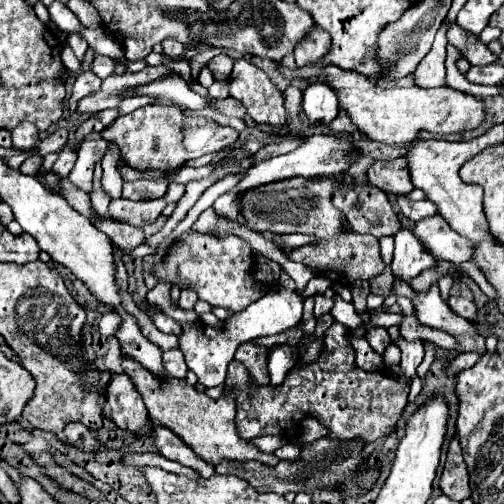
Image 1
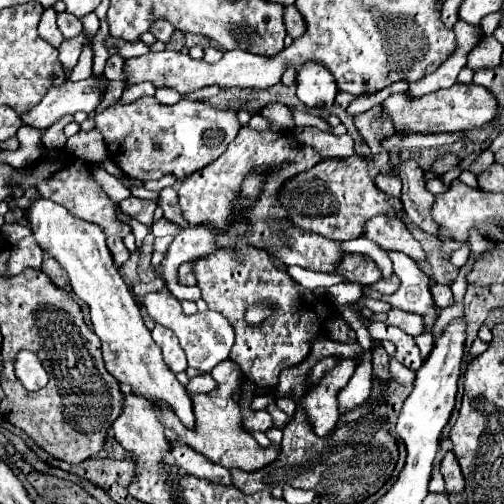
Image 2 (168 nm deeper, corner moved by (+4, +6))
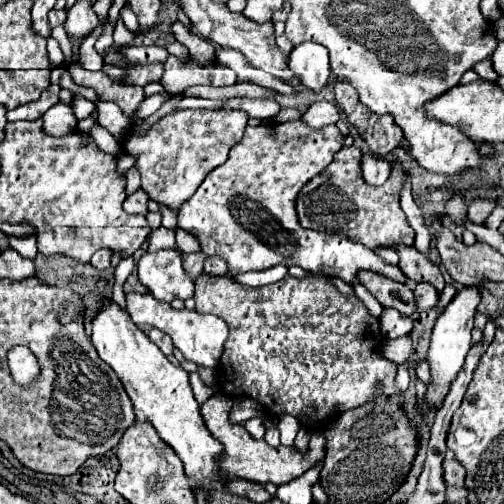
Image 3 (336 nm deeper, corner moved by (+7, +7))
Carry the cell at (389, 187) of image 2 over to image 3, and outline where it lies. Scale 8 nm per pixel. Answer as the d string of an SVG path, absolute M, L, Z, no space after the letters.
M366 153L362 155L362 173L368 185L384 185L390 177L390 163L378 155Z

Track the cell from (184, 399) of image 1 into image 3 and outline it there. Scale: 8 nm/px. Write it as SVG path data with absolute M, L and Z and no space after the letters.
M216 393L202 405L202 417L206 421L208 431L212 433L214 439L218 439L224 445L224 473L228 473L230 479L246 479L246 481L256 481L260 485L264 483L274 483L274 485L284 485L300 475L304 475L308 469L318 465L325 457L325 437L322 431L313 432L308 451L300 453L296 447L270 447L266 441L256 441L250 437L250 433L242 425L230 423L228 415L232 409L232 399L226 395Z

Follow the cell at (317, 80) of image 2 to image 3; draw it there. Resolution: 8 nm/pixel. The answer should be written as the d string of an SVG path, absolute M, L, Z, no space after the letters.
M304 41L296 45L288 55L290 69L300 77L302 85L310 87L312 91L322 91L326 85L330 67L328 67L328 51L322 45L312 41Z

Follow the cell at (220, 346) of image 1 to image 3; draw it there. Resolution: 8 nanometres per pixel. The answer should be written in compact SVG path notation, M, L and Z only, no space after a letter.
M128 293L126 301L128 301L128 313L130 313L132 321L136 325L148 323L148 325L158 327L164 333L168 333L172 337L172 341L174 341L174 347L180 349L180 353L184 355L186 361L194 361L196 365L210 367L210 369L214 369L218 365L220 355L222 355L222 345L224 345L224 341L228 337L228 325L220 317L216 317L216 315L200 315L200 313L188 311L188 309L176 311L168 303L152 299L150 293L146 293L146 295Z

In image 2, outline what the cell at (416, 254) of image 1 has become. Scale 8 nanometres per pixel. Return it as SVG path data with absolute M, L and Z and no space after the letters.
M389 250L387 254L393 260L393 270L397 278L401 280L399 290L393 296L389 296L387 302L399 310L437 320L439 312L431 296L431 278L421 270L419 262L403 252Z

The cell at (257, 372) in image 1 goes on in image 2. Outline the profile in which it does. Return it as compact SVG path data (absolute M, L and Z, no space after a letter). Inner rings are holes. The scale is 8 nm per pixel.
M241 238L235 246L217 248L209 256L197 258L191 264L207 306L221 312L235 326L237 334L229 358L237 362L245 378L255 382L259 388L277 386L279 372L299 364L307 356L313 336L321 332L323 320L331 314L325 302L311 290L297 284L287 272L275 270L267 252L251 246L245 238ZM259 300L275 302L277 310L271 318L267 318L267 322L263 322L263 326L247 326L247 322L243 322L245 308Z

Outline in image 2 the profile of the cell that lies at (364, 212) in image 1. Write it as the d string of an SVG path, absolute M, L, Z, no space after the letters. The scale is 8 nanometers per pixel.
M389 214L373 216L365 224L365 238L379 244L383 250L399 250L411 258L419 258L419 262L423 262L423 270L431 274L421 244L411 236L411 232L407 230L407 226L399 216L389 216Z

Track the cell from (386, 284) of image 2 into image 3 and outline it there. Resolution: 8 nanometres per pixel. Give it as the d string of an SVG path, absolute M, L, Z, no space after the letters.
M302 119L260 127L248 125L242 141L230 149L228 161L212 169L198 191L178 211L178 227L192 233L200 243L198 253L184 257L188 277L196 279L202 275L204 259L214 255L228 263L230 275L262 271L274 265L298 265L308 273L322 271L330 277L344 279L354 287L358 297L364 297L368 311L380 317L384 307L358 281L358 271L374 271L398 283L406 283L404 273L362 243L344 235L316 233L298 225L296 197L300 189L328 167L342 145L344 135L336 125L312 129Z

